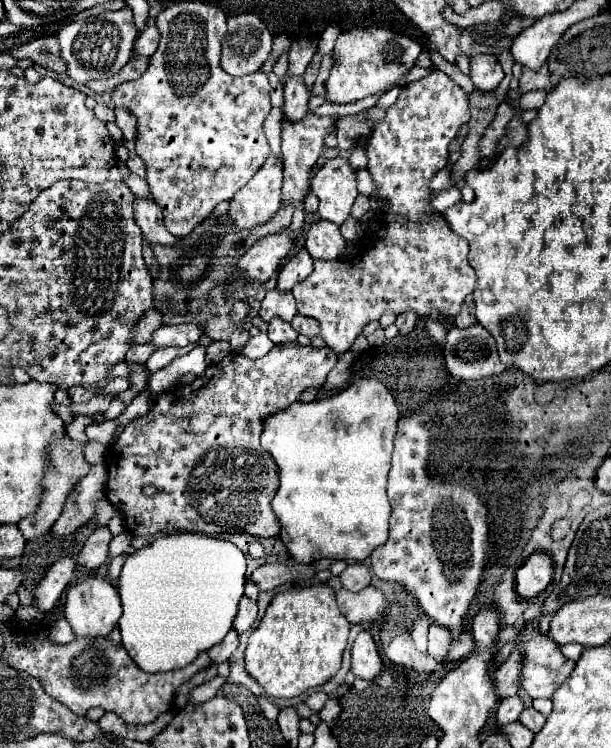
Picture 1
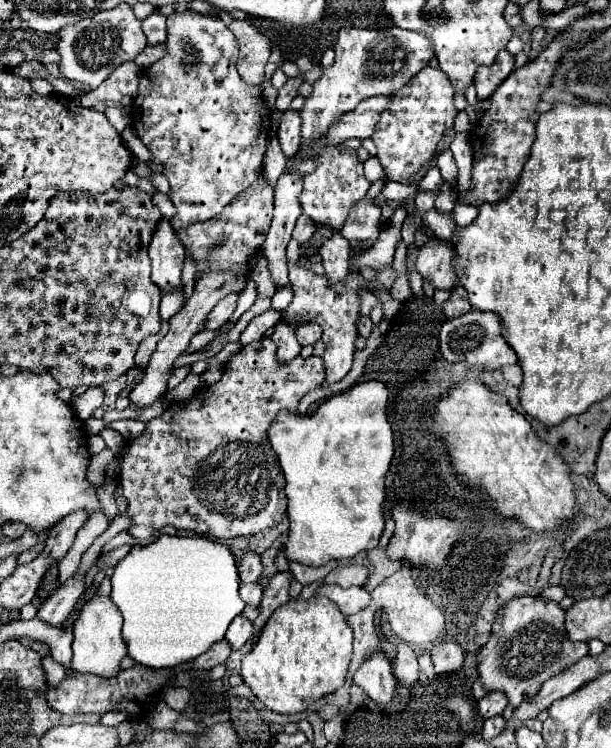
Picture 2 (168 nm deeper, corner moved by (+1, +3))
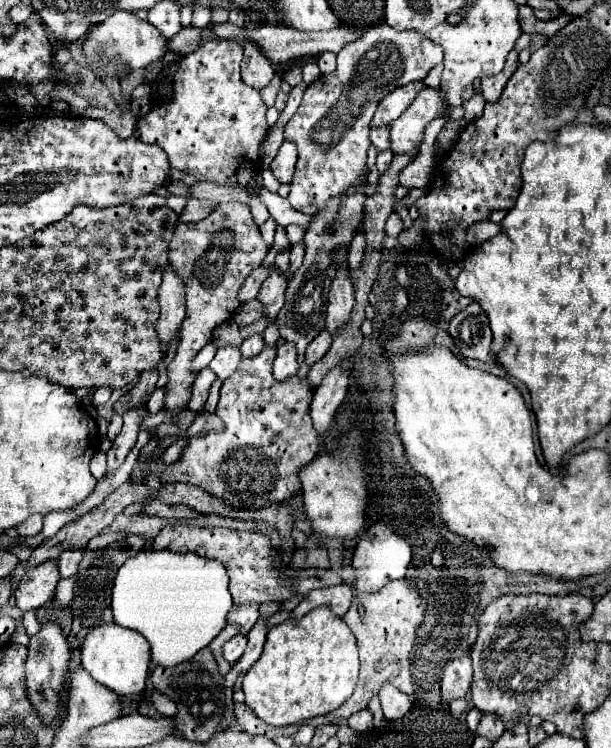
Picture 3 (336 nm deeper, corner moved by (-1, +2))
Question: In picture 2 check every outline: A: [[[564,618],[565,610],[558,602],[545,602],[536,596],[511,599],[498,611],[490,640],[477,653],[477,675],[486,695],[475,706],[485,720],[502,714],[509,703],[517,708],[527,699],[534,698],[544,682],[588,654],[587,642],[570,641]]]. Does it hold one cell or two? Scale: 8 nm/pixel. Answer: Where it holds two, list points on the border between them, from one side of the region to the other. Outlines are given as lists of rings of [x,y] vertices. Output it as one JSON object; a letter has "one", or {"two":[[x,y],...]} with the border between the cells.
{"A":{"two":[[486,692],[494,689],[502,691],[509,702]]}}

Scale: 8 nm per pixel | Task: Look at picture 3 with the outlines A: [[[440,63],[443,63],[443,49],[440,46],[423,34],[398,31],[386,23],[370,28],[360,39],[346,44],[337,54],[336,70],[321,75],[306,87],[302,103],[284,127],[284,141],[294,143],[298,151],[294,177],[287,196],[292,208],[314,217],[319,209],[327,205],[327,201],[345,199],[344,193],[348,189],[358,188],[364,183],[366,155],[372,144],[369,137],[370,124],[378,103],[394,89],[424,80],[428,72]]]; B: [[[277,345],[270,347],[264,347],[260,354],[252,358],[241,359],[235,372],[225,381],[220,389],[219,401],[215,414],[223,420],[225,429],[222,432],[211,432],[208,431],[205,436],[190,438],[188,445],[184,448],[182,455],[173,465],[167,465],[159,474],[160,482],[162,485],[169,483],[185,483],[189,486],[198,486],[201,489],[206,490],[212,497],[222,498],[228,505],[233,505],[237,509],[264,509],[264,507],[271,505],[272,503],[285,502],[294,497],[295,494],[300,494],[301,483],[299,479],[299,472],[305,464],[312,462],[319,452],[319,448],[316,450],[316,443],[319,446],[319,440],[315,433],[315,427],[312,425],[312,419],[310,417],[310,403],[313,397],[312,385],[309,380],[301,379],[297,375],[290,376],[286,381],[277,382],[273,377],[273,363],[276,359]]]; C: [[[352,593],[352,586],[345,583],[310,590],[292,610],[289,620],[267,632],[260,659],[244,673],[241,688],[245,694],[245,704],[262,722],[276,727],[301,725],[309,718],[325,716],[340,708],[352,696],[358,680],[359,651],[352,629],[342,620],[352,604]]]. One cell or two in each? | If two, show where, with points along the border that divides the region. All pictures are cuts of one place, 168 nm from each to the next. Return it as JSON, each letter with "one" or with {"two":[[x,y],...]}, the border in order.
{"A":"one","B":"one","C":{"two":[[341,618],[326,605],[319,605],[313,607],[296,620],[290,619]]}}

